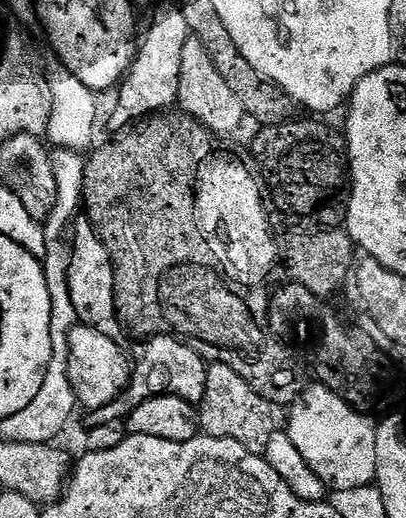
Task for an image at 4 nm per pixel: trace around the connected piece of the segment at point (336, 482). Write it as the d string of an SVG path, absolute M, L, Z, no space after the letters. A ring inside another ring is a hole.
M318 386L315 392L307 391L301 397L302 408L293 409L288 434L296 442L296 450L304 462L326 484L330 492L356 490L360 486L374 484L376 478L376 430L378 424L370 421L365 412L357 412L344 398L329 389Z

